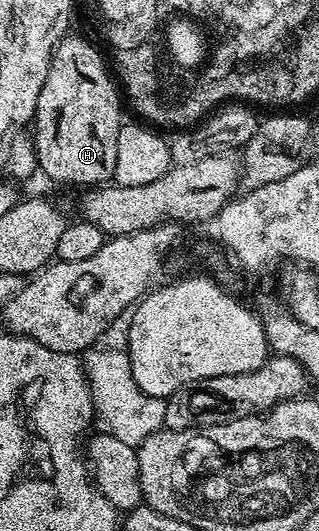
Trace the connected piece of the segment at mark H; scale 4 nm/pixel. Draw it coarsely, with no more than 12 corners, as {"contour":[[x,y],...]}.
{"contour":[[68,34],[33,121],[59,184],[115,179],[124,101],[108,61]]}

